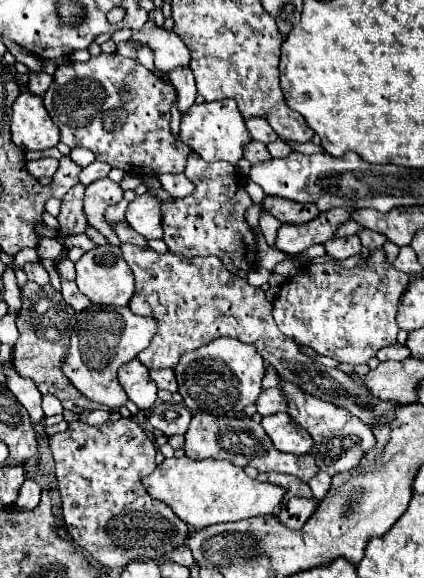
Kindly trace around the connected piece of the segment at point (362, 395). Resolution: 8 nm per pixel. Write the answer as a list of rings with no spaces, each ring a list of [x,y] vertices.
[[[121,244],[121,252],[135,274],[135,294],[129,304],[131,312],[153,316],[159,324],[149,348],[137,356],[137,360],[147,368],[173,368],[181,354],[209,344],[219,336],[231,336],[245,344],[253,344],[283,378],[295,382],[301,386],[301,390],[349,410],[365,424],[371,424],[375,416],[393,418],[395,402],[371,398],[365,386],[351,382],[345,372],[327,368],[321,362],[305,356],[293,338],[281,334],[273,322],[273,306],[267,302],[265,292],[261,288],[249,286],[247,280],[241,280],[239,276],[233,276],[219,258],[183,258],[171,252],[159,254],[151,248],[137,248],[131,244]]]

